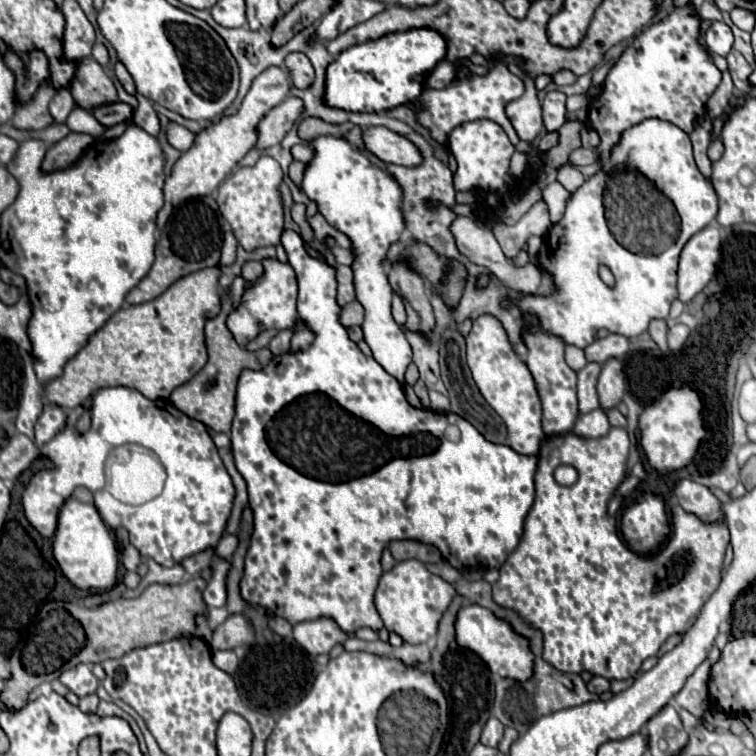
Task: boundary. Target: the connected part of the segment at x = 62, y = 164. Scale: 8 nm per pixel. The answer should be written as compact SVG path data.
M68 133L62 141L52 145L42 161L42 173L62 171L78 161L78 157L92 145L94 137L86 133Z

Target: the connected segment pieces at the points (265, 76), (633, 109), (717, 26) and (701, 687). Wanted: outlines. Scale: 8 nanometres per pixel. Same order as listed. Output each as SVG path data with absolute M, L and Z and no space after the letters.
M268 67L260 73L254 81L246 97L242 99L238 111L234 115L222 115L216 123L208 123L200 133L194 135L194 145L182 153L182 157L174 163L172 173L166 177L164 183L164 207L158 213L158 229L164 229L166 219L170 215L170 207L182 203L190 197L210 195L228 175L236 169L238 161L256 145L258 141L258 123L266 117L270 109L282 103L290 95L290 75L282 67Z
M686 5L674 9L664 21L646 27L634 37L632 45L628 45L620 61L610 69L602 87L602 97L590 103L588 121L590 127L600 133L600 155L612 151L622 131L650 117L670 121L686 133L694 129L696 119L706 113L708 97L720 83L720 71L698 45L698 35L700 17Z
M714 21L714 23L708 27L708 31L704 33L704 39L706 39L706 45L708 45L714 53L718 53L718 55L722 55L722 57L728 55L728 51L732 49L732 41L734 41L730 27L728 27L726 23L722 23L722 21Z
M702 663L688 677L688 681L680 689L680 693L674 695L674 701L696 717L700 717L708 711L708 707L710 707L710 699L708 699L708 663Z

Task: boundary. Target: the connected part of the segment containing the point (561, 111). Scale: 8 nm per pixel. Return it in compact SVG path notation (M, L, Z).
M548 91L542 101L542 117L546 131L558 131L566 121L566 95L560 91Z

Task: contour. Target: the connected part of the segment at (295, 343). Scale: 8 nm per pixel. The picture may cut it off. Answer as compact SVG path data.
M307 328L295 332L291 339L291 352L304 351L314 340L314 334Z

